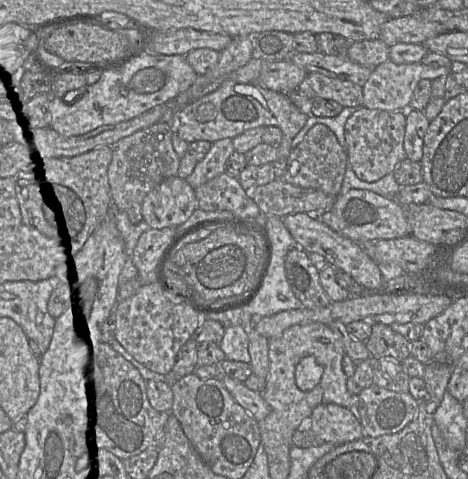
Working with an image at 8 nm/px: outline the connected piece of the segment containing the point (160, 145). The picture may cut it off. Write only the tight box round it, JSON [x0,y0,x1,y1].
[107,122,180,224]

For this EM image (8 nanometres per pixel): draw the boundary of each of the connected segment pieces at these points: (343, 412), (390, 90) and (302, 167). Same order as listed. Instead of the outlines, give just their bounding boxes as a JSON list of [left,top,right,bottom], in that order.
[[305,404,364,445],[363,60,450,111],[283,123,348,197]]

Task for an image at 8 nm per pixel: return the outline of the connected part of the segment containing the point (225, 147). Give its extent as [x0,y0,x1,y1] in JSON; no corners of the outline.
[185,139,234,190]

